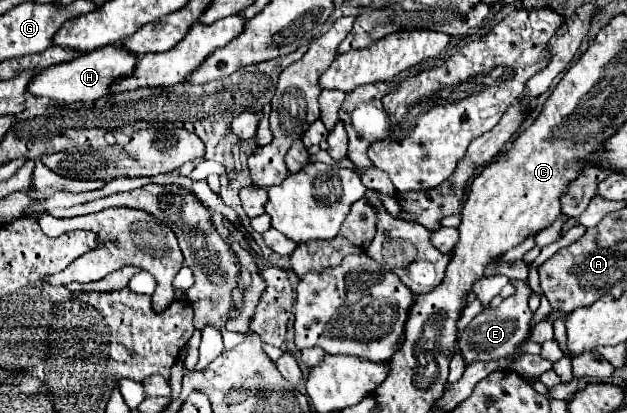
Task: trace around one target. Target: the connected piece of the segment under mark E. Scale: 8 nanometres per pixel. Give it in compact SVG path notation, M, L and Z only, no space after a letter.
M510 280L510 282L518 282L518 292L512 294L510 298L502 300L502 304L498 308L486 308L482 310L462 332L458 346L466 358L466 362L472 360L498 360L498 358L506 358L506 354L510 354L510 350L514 350L514 346L518 346L518 342L522 342L522 338L526 338L528 328L530 328L530 318L532 312L528 308L528 298L530 298L530 286L528 282L522 280Z

